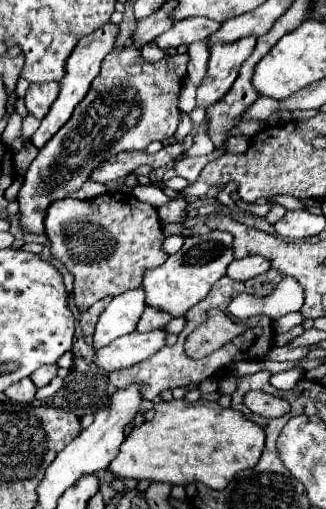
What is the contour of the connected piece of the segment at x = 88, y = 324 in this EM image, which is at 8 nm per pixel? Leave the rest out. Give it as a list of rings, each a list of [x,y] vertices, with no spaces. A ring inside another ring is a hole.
[[[106,297],[106,299],[100,299],[96,305],[92,305],[86,313],[80,315],[80,327],[84,331],[84,335],[92,335],[94,333],[94,327],[96,327],[96,321],[98,321],[98,315],[104,311],[104,307],[112,301],[112,297]]]

